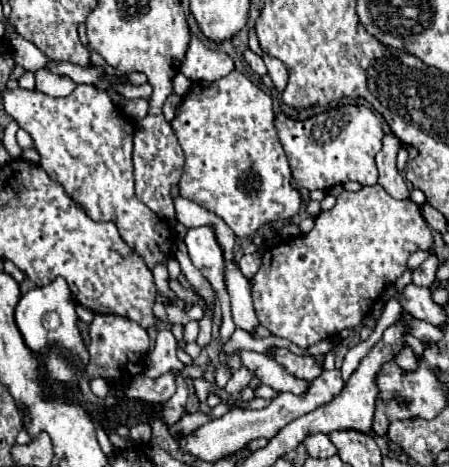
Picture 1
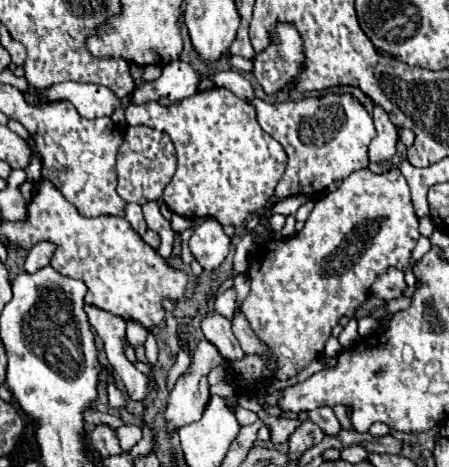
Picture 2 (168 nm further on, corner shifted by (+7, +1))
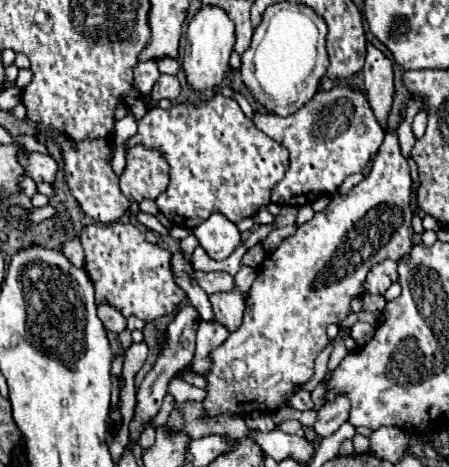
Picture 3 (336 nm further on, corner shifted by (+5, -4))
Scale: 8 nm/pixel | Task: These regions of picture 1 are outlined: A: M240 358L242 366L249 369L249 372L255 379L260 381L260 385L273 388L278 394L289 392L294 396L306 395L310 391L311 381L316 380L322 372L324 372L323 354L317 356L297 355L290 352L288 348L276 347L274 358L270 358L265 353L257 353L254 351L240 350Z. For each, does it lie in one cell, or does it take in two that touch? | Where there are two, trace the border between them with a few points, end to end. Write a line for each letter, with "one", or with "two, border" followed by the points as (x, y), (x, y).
A: two, border (273, 359), (294, 375), (310, 382)

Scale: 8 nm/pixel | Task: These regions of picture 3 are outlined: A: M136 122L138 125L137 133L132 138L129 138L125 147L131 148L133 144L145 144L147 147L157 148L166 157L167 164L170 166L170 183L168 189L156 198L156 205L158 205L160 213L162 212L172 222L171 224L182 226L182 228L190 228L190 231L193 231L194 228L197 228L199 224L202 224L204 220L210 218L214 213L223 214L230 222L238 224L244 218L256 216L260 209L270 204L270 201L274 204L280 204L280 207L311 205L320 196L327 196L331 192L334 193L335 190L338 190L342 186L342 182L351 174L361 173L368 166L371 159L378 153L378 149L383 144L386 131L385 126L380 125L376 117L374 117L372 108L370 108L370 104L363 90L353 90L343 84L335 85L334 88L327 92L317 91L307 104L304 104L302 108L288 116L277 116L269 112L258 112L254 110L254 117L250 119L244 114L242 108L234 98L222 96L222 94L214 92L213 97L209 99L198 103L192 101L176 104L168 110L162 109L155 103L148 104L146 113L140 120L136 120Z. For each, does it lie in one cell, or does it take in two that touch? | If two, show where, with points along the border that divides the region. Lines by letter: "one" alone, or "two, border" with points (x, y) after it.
A: two, border (252, 119), (259, 129), (278, 141), (288, 152), (285, 173), (271, 190), (271, 200)

